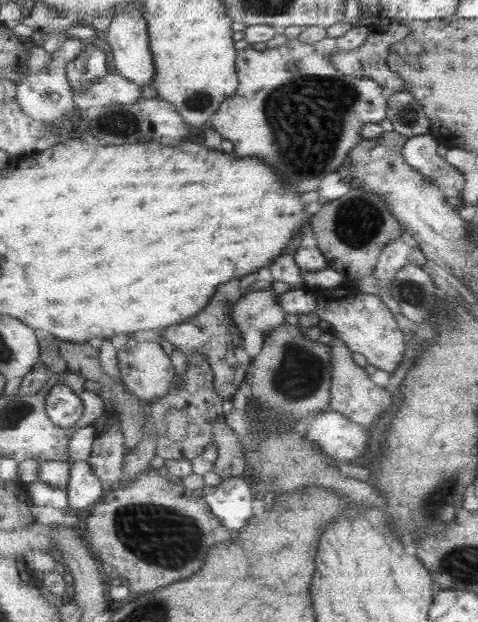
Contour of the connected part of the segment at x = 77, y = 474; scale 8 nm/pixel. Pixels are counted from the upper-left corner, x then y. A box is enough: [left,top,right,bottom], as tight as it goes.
[69,461,107,509]

